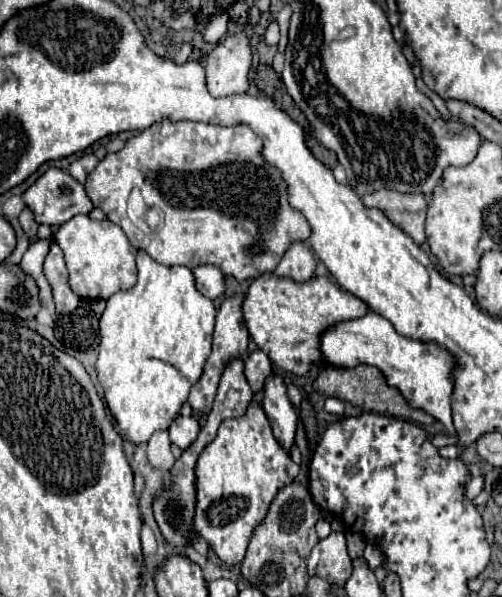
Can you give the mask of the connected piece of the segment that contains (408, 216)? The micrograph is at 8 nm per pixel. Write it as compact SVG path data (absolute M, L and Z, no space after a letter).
M379 190L363 198L367 208L379 208L397 228L401 228L415 244L425 242L427 200L423 194L401 194L395 190Z

